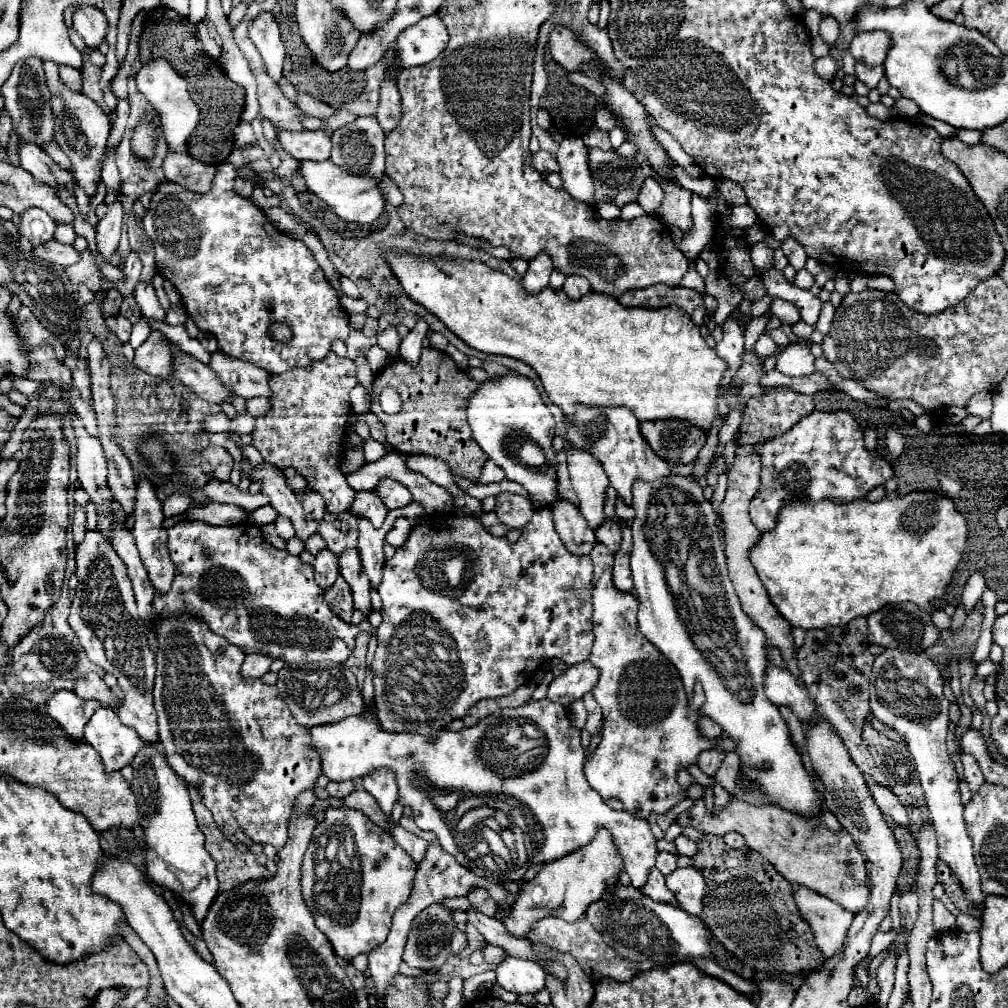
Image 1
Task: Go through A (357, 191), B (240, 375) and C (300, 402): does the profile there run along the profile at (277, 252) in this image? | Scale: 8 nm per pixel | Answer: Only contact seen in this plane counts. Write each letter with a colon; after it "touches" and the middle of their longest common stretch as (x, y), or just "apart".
A: apart
B: touches (244, 360)
C: touches (301, 365)

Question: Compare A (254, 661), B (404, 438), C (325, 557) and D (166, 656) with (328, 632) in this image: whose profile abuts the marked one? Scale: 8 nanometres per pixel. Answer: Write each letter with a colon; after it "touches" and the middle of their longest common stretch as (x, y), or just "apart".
A: touches (260, 654)
B: apart
C: touches (315, 578)
D: touches (207, 626)

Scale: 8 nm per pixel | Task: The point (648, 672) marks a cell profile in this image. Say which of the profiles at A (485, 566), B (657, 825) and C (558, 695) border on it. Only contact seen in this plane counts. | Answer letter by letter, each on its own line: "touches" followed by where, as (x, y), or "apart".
A: touches (591, 622)
B: touches (655, 812)
C: touches (598, 673)

